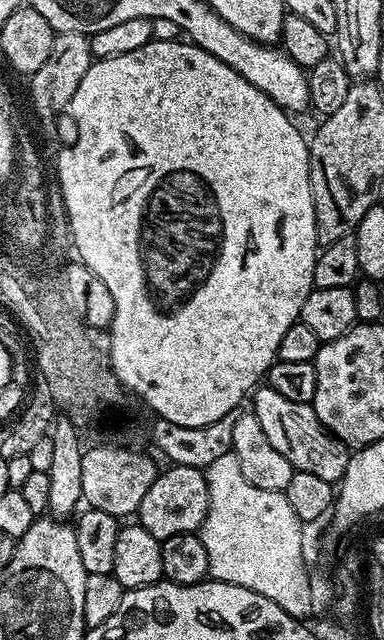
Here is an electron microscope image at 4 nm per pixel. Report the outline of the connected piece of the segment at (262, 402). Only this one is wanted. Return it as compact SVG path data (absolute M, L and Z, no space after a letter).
M269 386L259 387L253 393L253 400L252 411L256 422L260 422L268 442L272 442L273 448L280 450L280 454L288 458L293 468L300 472L317 474L329 484L341 481L352 455L351 449L322 425L313 403L292 402Z

